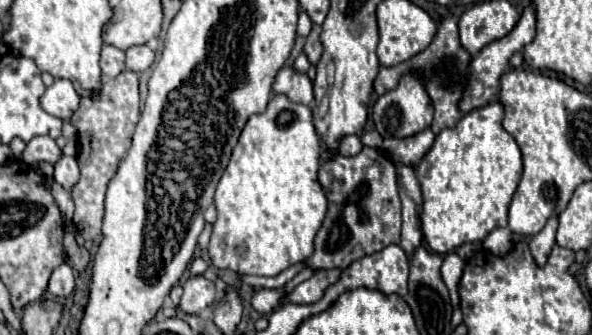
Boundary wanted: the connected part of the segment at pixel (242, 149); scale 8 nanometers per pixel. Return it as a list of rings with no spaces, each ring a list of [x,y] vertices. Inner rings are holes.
[[[275,95],[263,113],[249,117],[215,191],[217,221],[213,223],[213,233],[207,247],[215,267],[231,269],[241,275],[275,277],[287,267],[311,257],[315,233],[327,213],[327,197],[317,181],[319,151],[319,135],[307,105],[293,103],[285,95]]]

